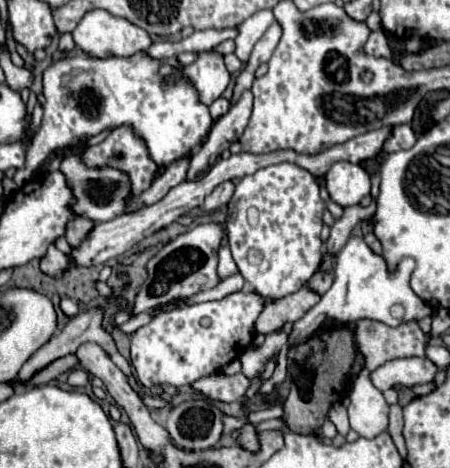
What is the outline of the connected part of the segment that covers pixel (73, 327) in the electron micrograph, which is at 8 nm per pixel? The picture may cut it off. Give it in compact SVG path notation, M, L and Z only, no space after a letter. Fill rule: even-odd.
M89 308L89 310L85 310L85 312L81 312L81 314L77 314L61 332L57 332L53 338L51 338L51 342L47 342L47 346L43 346L41 350L37 350L35 352L35 356L23 366L23 370L19 372L19 376L17 376L17 380L27 380L27 378L31 378L31 374L35 374L37 370L41 370L41 368L45 368L49 362L53 362L53 360L57 360L57 358L61 358L61 356L67 356L67 354L73 354L81 344L85 344L85 342L95 342L95 344L99 344L99 346L103 346L109 354L111 354L111 360L127 374L127 378L129 378L129 382L131 382L131 386L137 390L137 394L141 396L141 400L143 400L143 404L147 406L147 408L167 408L167 410L171 410L173 408L173 404L171 402L167 402L167 400L161 400L159 396L155 396L155 400L151 398L151 396L145 396L143 392L141 392L141 388L139 388L139 384L137 384L137 380L131 376L131 366L129 366L129 362L117 352L117 348L115 348L115 342L113 342L113 338L111 338L111 334L107 334L105 330L103 330L103 314L105 314L105 310L103 308Z

